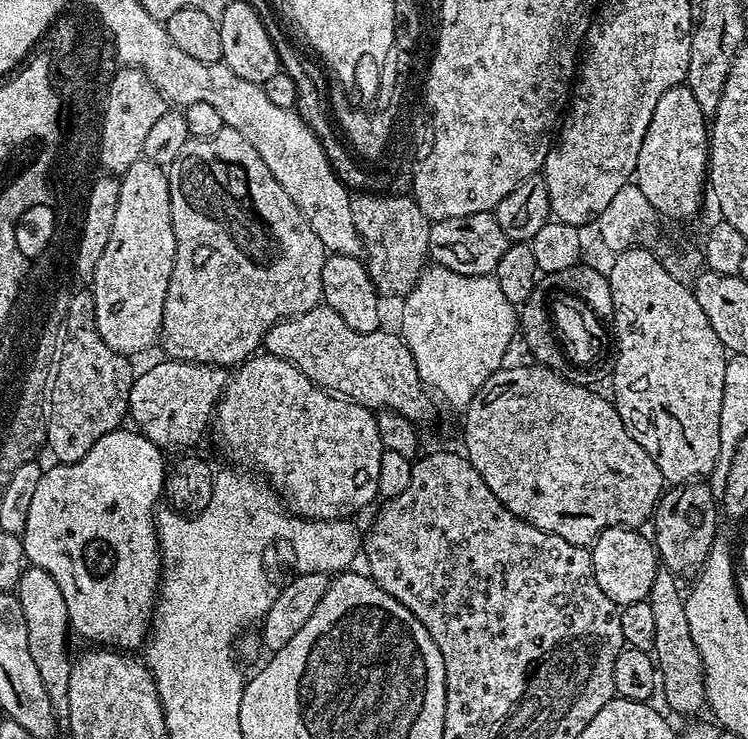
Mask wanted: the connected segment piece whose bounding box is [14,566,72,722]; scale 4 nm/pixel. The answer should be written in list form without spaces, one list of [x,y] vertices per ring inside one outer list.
[[[35,566],[25,567],[14,594],[22,606],[22,618],[26,624],[26,642],[30,642],[30,654],[34,658],[34,666],[38,666],[38,674],[42,674],[42,682],[46,682],[46,694],[50,694],[50,702],[54,710],[54,718],[58,722],[68,719],[70,710],[70,670],[72,660],[68,656],[68,636],[70,625],[66,601],[62,598],[62,590],[58,590],[58,582],[46,574],[46,570]]]

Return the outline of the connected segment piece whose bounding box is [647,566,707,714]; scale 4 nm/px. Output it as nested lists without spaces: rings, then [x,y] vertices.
[[[659,567],[651,586],[651,593],[647,601],[650,610],[653,611],[655,634],[655,646],[653,648],[654,659],[657,663],[660,677],[660,690],[670,709],[678,714],[694,714],[706,701],[704,664],[702,656],[692,640],[688,620],[686,618],[684,598],[678,588],[678,578],[665,567]]]

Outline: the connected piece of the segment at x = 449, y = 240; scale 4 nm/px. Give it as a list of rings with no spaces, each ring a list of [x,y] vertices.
[[[492,212],[466,214],[466,218],[446,218],[430,223],[428,254],[433,265],[454,270],[454,274],[491,276],[498,266],[498,258],[506,254],[510,241],[498,226]]]

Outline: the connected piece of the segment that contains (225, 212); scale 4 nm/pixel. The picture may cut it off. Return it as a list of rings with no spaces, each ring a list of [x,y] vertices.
[[[223,128],[218,130],[218,134],[210,134],[210,138],[190,138],[186,146],[178,153],[178,158],[169,164],[167,169],[168,185],[170,186],[170,210],[172,211],[172,221],[174,222],[174,242],[176,243],[176,253],[174,254],[174,270],[170,274],[170,286],[166,294],[166,306],[162,310],[162,326],[160,327],[159,343],[164,344],[165,357],[174,360],[185,360],[195,364],[217,364],[219,368],[231,369],[239,366],[253,355],[263,345],[264,335],[280,320],[288,320],[292,316],[301,316],[317,307],[322,300],[322,266],[324,265],[325,251],[318,234],[310,230],[310,222],[294,206],[290,194],[278,186],[278,178],[266,170],[266,162],[238,134],[238,130],[233,128]]]

